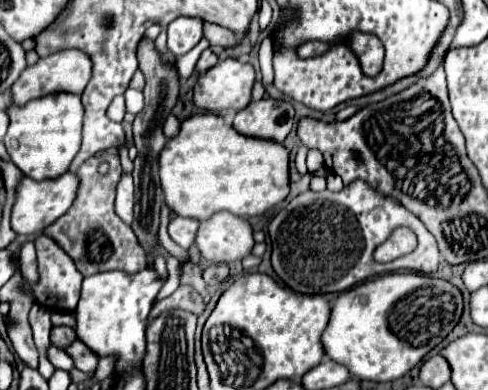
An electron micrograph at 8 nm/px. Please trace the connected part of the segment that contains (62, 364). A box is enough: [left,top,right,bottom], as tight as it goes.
[47,346,75,370]

